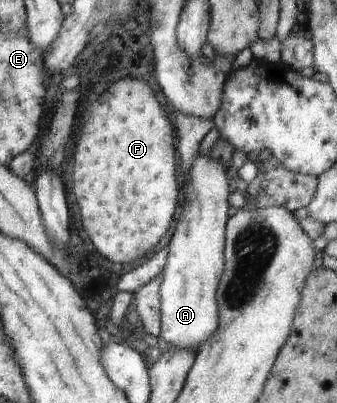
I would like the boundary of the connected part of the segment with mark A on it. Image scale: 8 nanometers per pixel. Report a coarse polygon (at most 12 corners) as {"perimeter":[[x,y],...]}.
{"perimeter":[[227,169],[186,171],[186,205],[159,289],[160,337],[216,335],[229,219]]}

